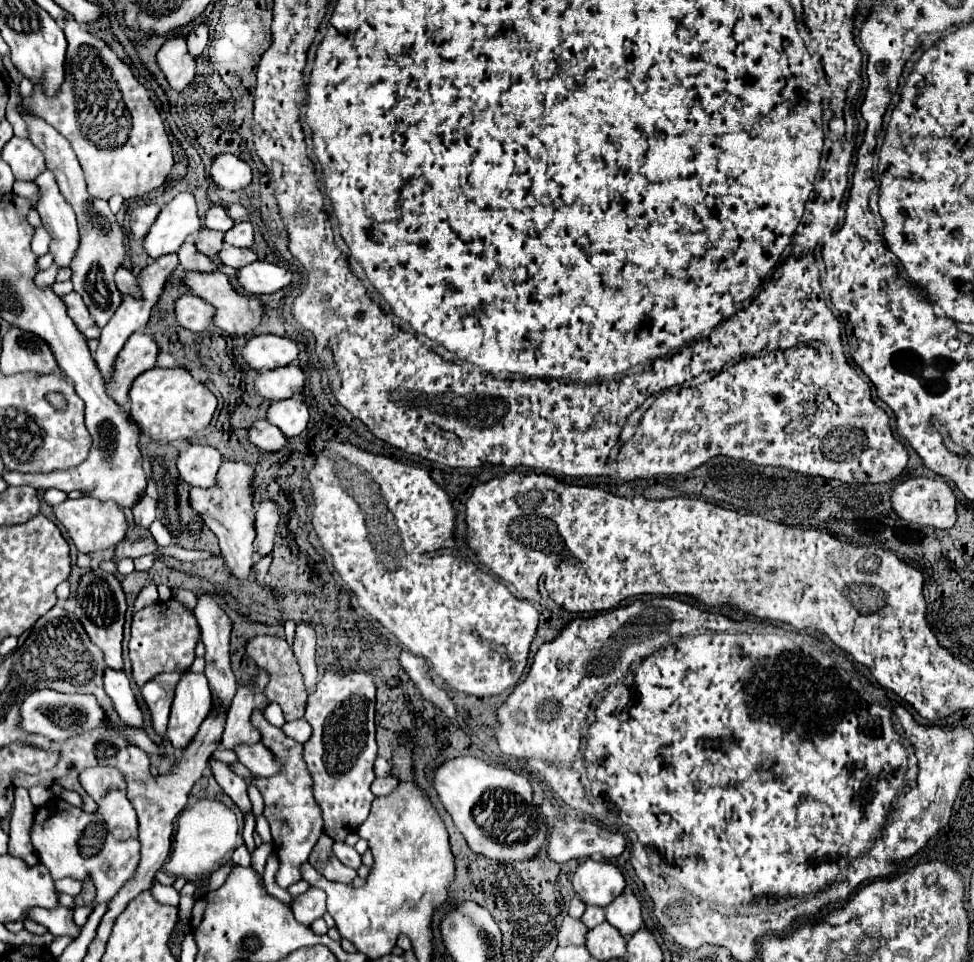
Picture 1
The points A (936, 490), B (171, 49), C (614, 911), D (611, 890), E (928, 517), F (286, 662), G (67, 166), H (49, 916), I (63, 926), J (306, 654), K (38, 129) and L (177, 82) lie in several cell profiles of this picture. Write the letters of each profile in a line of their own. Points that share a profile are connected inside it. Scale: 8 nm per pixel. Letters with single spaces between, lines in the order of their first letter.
A E
B L
C
D
F
G K
H I
J

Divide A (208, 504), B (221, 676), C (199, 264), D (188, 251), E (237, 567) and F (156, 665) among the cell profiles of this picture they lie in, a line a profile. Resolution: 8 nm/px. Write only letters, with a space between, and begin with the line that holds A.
A E
B
C D
F

